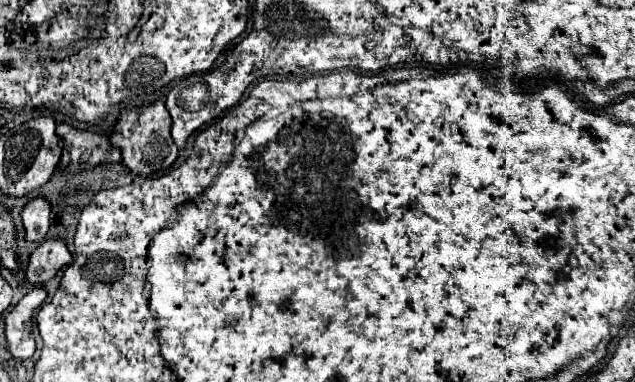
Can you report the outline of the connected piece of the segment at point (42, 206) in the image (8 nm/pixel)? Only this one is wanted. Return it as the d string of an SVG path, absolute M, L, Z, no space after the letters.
M45 198L31 200L23 210L23 226L27 242L41 242L49 232L49 202Z

